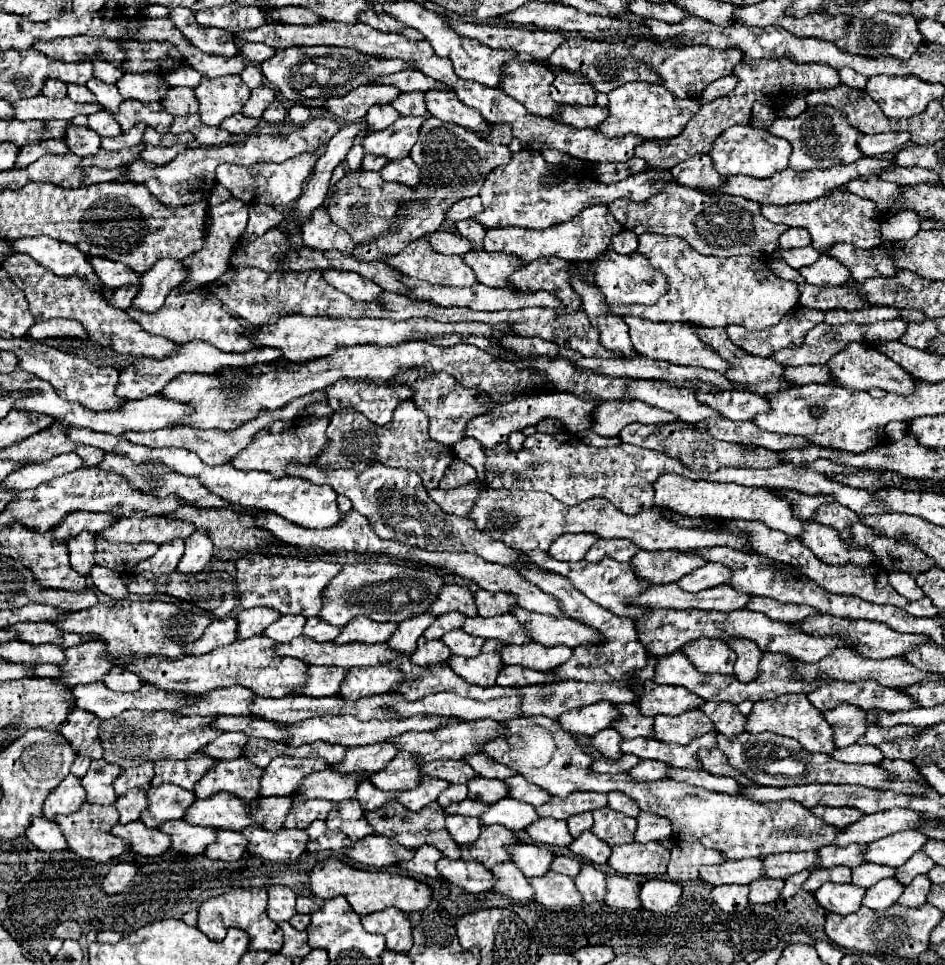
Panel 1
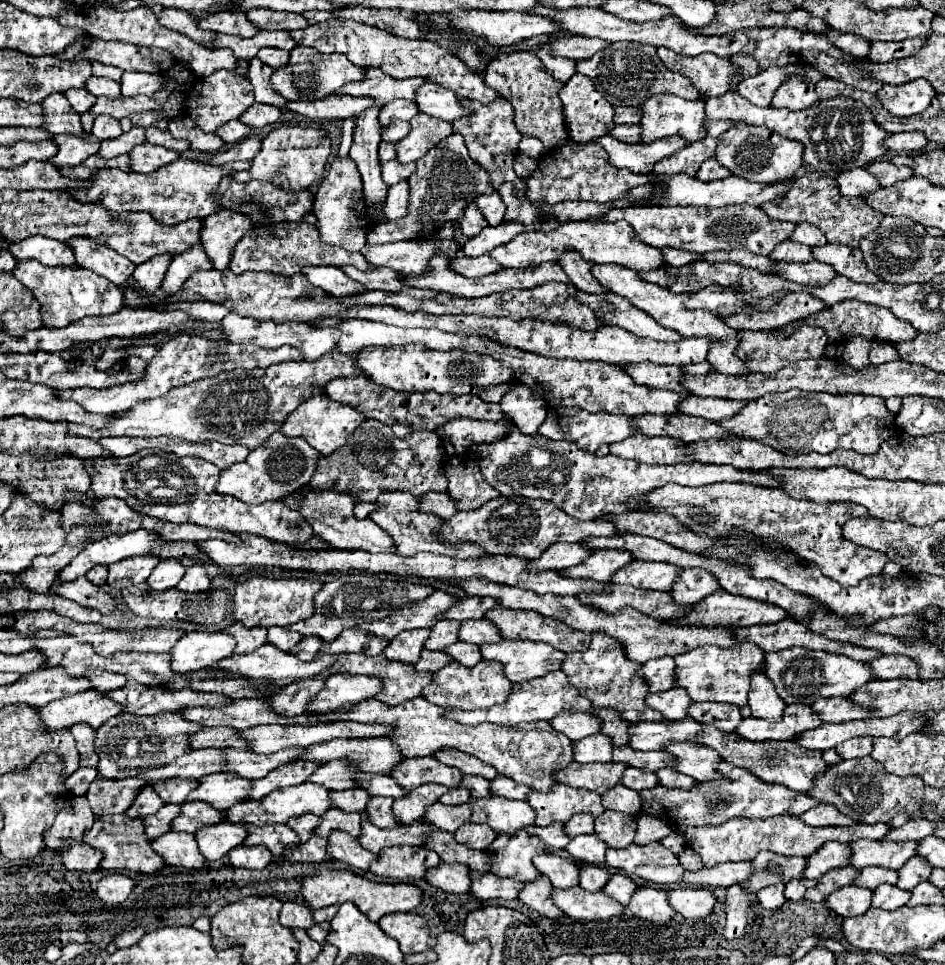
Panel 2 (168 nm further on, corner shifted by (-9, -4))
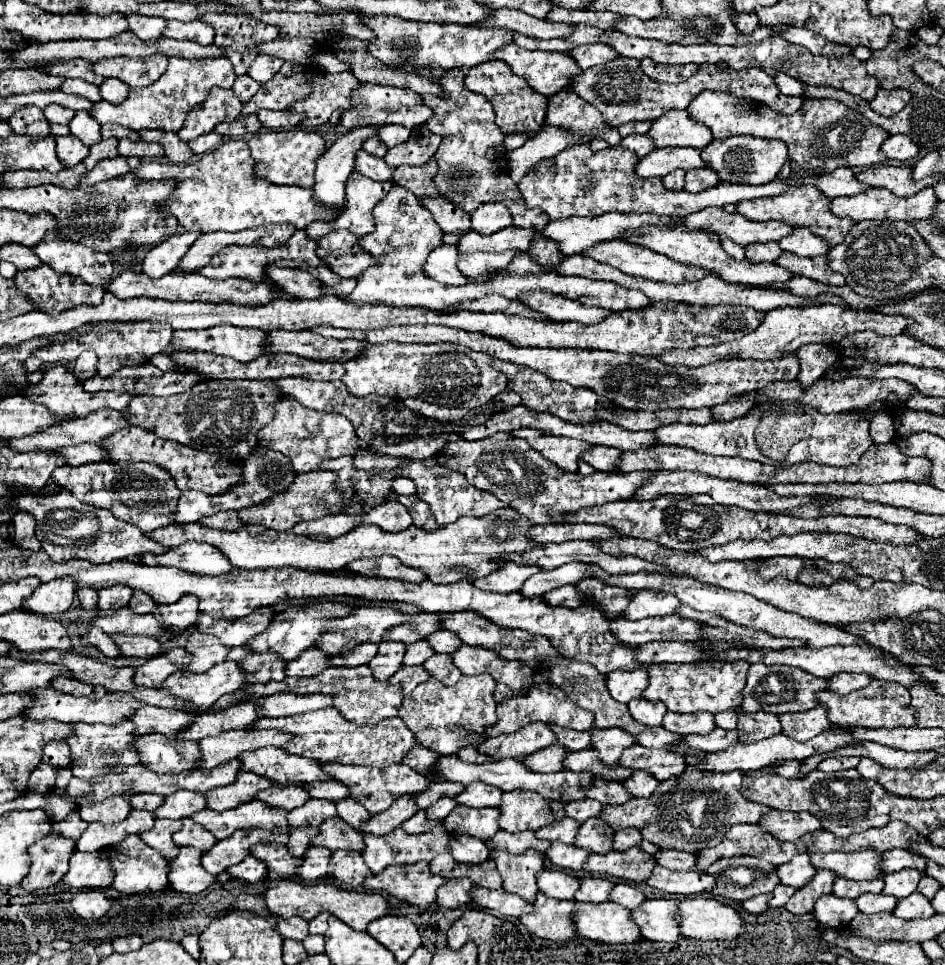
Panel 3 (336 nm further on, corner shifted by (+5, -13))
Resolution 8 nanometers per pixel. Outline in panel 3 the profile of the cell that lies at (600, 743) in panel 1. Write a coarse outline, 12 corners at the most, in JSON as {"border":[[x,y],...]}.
{"border":[[560,745],[538,749],[524,759],[536,773],[562,771],[568,755]]}

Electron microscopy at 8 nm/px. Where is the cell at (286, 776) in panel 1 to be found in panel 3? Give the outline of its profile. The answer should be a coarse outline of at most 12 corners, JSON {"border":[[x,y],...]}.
{"border":[[240,771],[232,785],[204,793],[208,809],[226,811],[272,785]]}

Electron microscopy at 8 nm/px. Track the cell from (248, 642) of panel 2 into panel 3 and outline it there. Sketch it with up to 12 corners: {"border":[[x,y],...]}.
{"border":[[194,631],[184,647],[190,673],[206,673],[226,661],[228,647]]}

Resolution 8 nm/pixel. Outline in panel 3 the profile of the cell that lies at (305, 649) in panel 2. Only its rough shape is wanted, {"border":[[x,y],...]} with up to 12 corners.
{"border":[[274,653],[240,659],[246,685],[282,681],[284,661]]}

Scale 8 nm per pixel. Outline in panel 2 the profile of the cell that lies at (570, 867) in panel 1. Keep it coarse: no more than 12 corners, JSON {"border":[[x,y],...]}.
{"border":[[580,866],[580,886],[596,892],[610,872],[600,866]]}

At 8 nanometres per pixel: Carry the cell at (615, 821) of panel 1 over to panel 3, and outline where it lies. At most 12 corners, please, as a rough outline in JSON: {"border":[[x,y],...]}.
{"border":[[594,817],[580,825],[574,845],[592,853],[612,849],[614,831]]}

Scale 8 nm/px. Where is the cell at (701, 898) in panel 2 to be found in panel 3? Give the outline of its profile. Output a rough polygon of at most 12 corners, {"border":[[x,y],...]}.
{"border":[[714,897],[678,907],[690,939],[732,941],[744,933],[740,913]]}

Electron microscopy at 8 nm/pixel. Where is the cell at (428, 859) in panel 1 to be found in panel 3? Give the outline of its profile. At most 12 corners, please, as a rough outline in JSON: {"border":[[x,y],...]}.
{"border":[[448,879],[438,889],[440,907],[458,909],[472,901],[472,881]]}

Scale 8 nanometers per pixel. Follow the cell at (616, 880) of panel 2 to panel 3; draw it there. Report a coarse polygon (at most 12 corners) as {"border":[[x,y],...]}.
{"border":[[618,883],[612,901],[626,909],[644,903],[644,893],[636,885]]}

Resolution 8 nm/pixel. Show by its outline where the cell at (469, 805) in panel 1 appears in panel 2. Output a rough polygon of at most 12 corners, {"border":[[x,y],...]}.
{"border":[[432,804],[424,820],[456,832],[472,816],[470,804]]}

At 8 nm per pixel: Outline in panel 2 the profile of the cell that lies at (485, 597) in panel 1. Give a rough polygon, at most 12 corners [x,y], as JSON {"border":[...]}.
{"border":[[470,596],[452,606],[442,618],[478,620],[490,608],[494,598]]}

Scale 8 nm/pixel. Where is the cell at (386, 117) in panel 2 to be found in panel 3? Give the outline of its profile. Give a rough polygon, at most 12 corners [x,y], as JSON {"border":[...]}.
{"border":[[376,127],[340,137],[316,163],[314,199],[344,205],[356,151]]}

